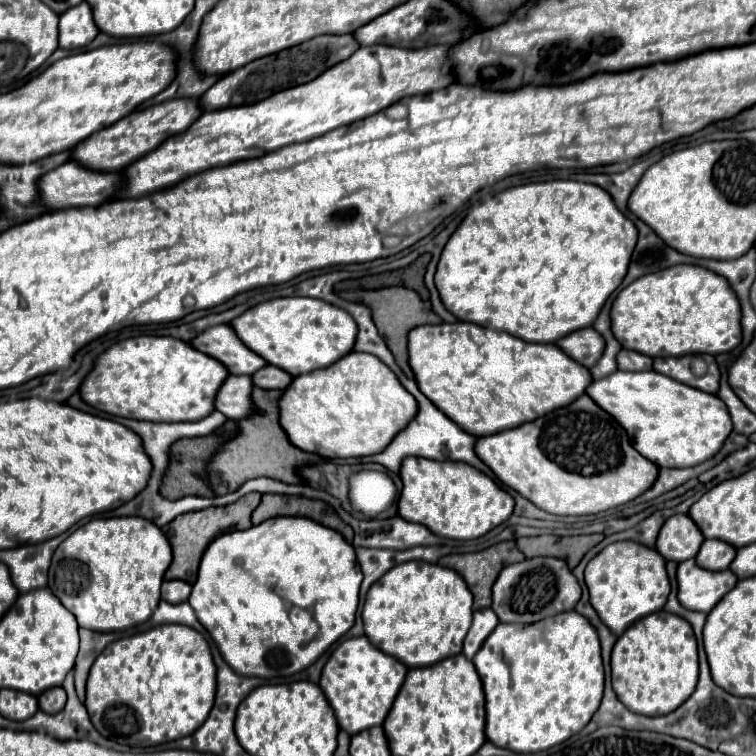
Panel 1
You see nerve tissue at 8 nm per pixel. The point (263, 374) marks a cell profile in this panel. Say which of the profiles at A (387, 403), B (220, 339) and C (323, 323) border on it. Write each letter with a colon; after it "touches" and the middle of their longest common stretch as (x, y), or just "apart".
A: touches (288, 384)
B: touches (258, 369)
C: touches (281, 368)

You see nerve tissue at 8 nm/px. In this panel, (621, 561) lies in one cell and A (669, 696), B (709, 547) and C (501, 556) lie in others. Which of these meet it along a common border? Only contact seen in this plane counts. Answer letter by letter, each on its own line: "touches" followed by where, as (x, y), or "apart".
A: touches (640, 618)
B: apart
C: apart

